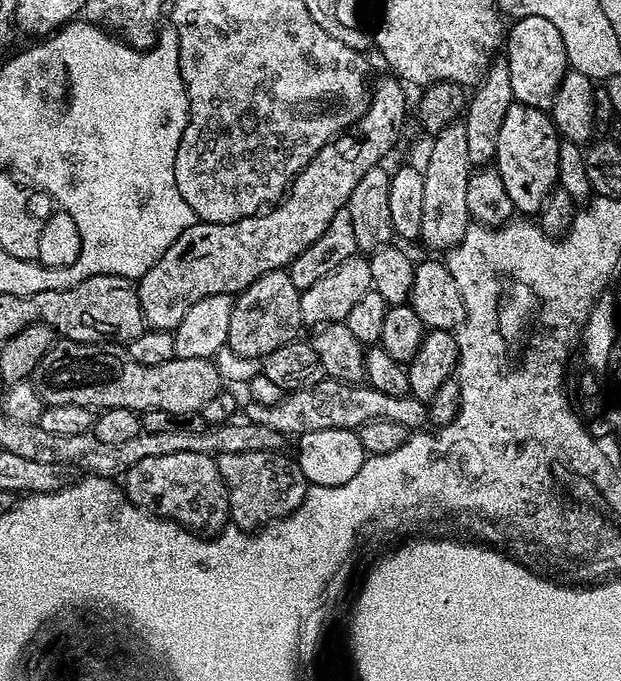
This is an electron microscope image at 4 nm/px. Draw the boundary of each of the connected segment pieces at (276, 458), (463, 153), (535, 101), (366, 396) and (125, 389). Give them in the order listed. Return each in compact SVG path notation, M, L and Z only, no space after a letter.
M239 452L220 456L218 463L226 486L230 516L240 526L267 526L283 520L307 496L310 483L292 456L278 452Z
M463 123L449 124L443 131L435 133L432 140L432 149L428 155L428 164L422 169L426 182L426 206L423 214L423 230L421 232L423 243L428 243L432 248L450 250L459 244L463 236L468 235L470 217L467 210L467 184L470 182L474 165L470 160L467 130Z
M523 17L515 21L506 32L506 57L515 99L535 108L551 109L564 73L570 68L568 47L564 45L559 26L550 18L542 17Z
M331 378L316 381L307 388L289 391L284 400L276 405L248 404L247 419L258 422L262 426L270 426L270 430L278 430L288 438L299 438L310 431L334 430L348 428L360 430L375 420L390 420L401 423L409 430L420 430L428 420L429 405L417 400L415 396L395 396L372 387L367 382L341 382Z
M61 339L38 362L34 373L34 387L45 405L73 404L93 410L129 408L141 414L169 412L174 418L199 413L222 390L220 371L211 359L177 358L158 366L146 366L128 359L128 353L119 344L87 344L77 340Z

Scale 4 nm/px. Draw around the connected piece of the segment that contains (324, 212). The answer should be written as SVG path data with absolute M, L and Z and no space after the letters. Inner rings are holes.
M399 79L384 80L375 85L368 109L354 127L337 136L331 144L323 148L306 167L296 175L291 188L275 206L269 207L256 216L247 216L229 224L206 224L197 222L191 224L180 237L166 250L166 254L157 262L145 276L138 281L140 301L144 310L145 321L153 328L174 330L182 322L186 310L202 298L210 298L214 294L232 296L245 292L262 274L279 272L287 269L334 222L334 214L345 211L346 205L354 194L358 182L363 175L381 163L383 156L395 146L404 132L404 123L408 120L408 96L404 93L405 85Z

